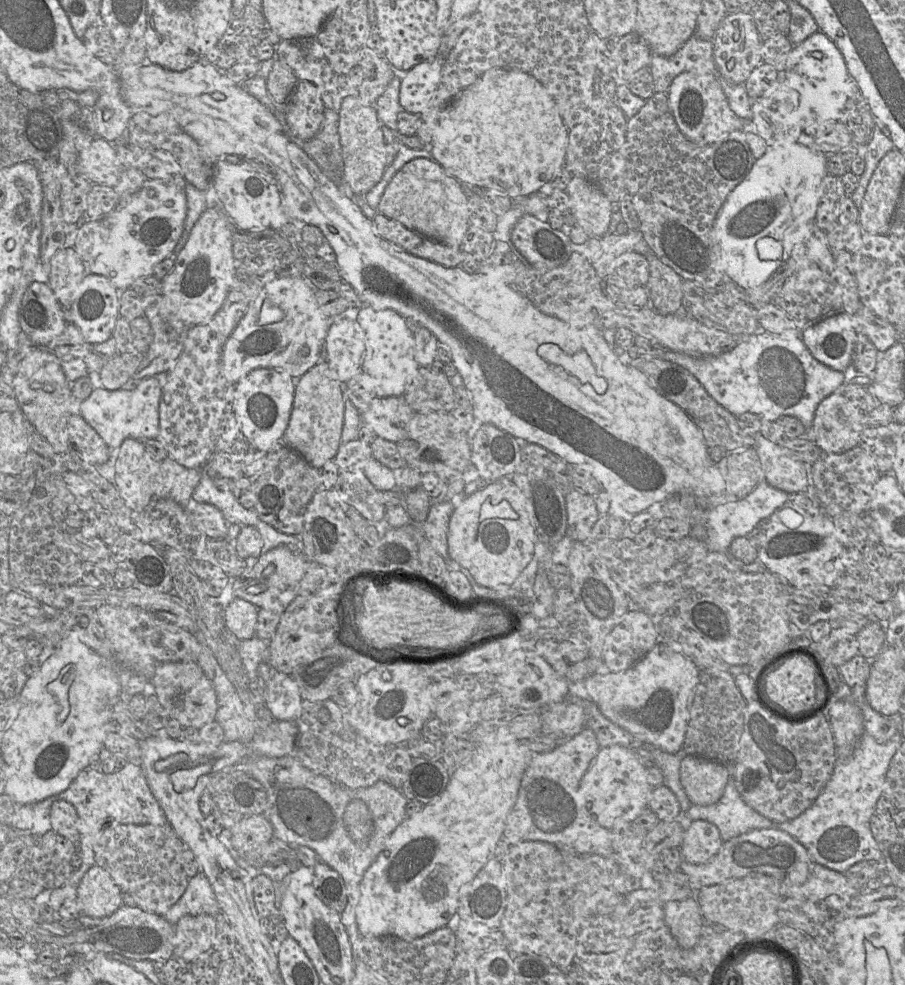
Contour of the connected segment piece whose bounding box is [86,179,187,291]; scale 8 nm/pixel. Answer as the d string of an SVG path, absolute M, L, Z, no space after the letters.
M146 179L132 196L118 204L109 215L108 239L94 260L86 263L87 272L107 277L119 291L123 291L135 281L152 275L154 267L175 249L187 216L186 191L185 188L160 179Z

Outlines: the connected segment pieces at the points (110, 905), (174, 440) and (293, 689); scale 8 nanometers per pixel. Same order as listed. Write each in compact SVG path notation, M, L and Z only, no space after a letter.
M98 865L91 866L77 888L80 913L93 918L113 914L122 904L122 892L111 876Z
M292 223L285 224L280 229L268 228L266 230L261 231L246 231L240 232L237 228L234 229L234 233L242 234L245 239L245 242L248 244L248 254L247 256L240 262L236 267L234 280L232 286L226 296L226 299L218 310L218 312L206 323L189 327L188 335L186 337L183 352L181 354L181 358L176 363L175 368L169 373L167 378L163 380L163 390L162 396L160 399L160 408L159 408L159 419L160 419L160 432L158 436L158 440L164 443L167 448L169 457L173 458L174 461L179 463L180 465L190 468L190 469L201 469L205 463L210 459L211 455L215 451L215 445L218 442L219 438L219 426L222 419L223 414L225 413L225 397L226 397L226 389L228 387L228 383L222 374L222 353L225 346L226 341L230 337L231 333L234 331L239 321L244 316L245 312L254 301L254 299L258 296L261 290L264 287L260 277L263 276L267 271L275 271L280 278L290 278L290 277L303 277L314 289L315 289L315 298L318 306L321 311L327 316L330 320L332 317L338 317L342 312L344 312L349 307L359 307L361 305L361 301L355 291L355 289L346 281L343 280L340 271L336 265L336 263L329 263L325 260L321 259L317 255L317 247L304 242L301 237L301 229L298 229L292 225Z
M274 671L266 686L265 700L273 719L297 722L302 701L292 676Z

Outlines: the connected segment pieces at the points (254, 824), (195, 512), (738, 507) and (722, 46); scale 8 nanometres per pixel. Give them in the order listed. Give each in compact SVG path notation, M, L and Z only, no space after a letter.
M263 815L244 816L231 830L230 852L234 859L238 854L251 854L261 845L271 841L273 826Z
M191 503L190 516L194 525L209 539L226 539L229 524L222 512L208 503Z
M763 479L744 498L702 511L700 521L703 521L708 528L708 536L705 542L709 551L729 554L729 547L734 538L747 536L759 522L769 517L786 502L791 501L792 495L794 494L789 494L769 485Z
M751 13L727 14L713 37L713 57L719 73L728 81L744 84L762 60L762 41Z

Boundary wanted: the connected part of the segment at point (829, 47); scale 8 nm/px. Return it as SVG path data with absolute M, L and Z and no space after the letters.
M819 30L802 43L794 45L786 63L784 79L777 79L773 86L768 89L767 93L759 99L752 101L752 123L755 125L756 134L764 139L768 149L761 158L754 160L749 174L728 195L714 221L710 233L710 248L714 253L714 260L717 261L717 270L742 289L751 290L766 283L783 264L786 264L791 257L795 245L802 240L811 223L815 222L817 208L821 201L821 184L828 172L826 168L826 154L815 149L814 136L820 126L828 122L837 122L839 119L847 100L847 84L850 80L851 77L841 52L836 44Z

